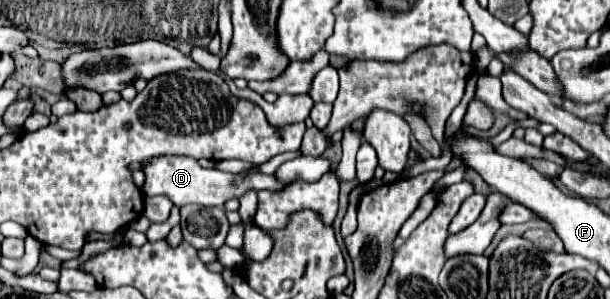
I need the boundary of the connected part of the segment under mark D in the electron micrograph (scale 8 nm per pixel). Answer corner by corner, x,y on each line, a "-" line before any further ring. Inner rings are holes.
161,156
143,162
143,172
147,176
147,182
143,186
143,192
147,198
165,194
175,206
185,206
185,204
199,204
199,206
223,206
231,198
241,198
245,192
277,192
283,190
285,184
277,180
273,174
261,174
261,172
251,172
251,174
231,174
223,170
207,170
197,164
195,158
183,158
183,156

